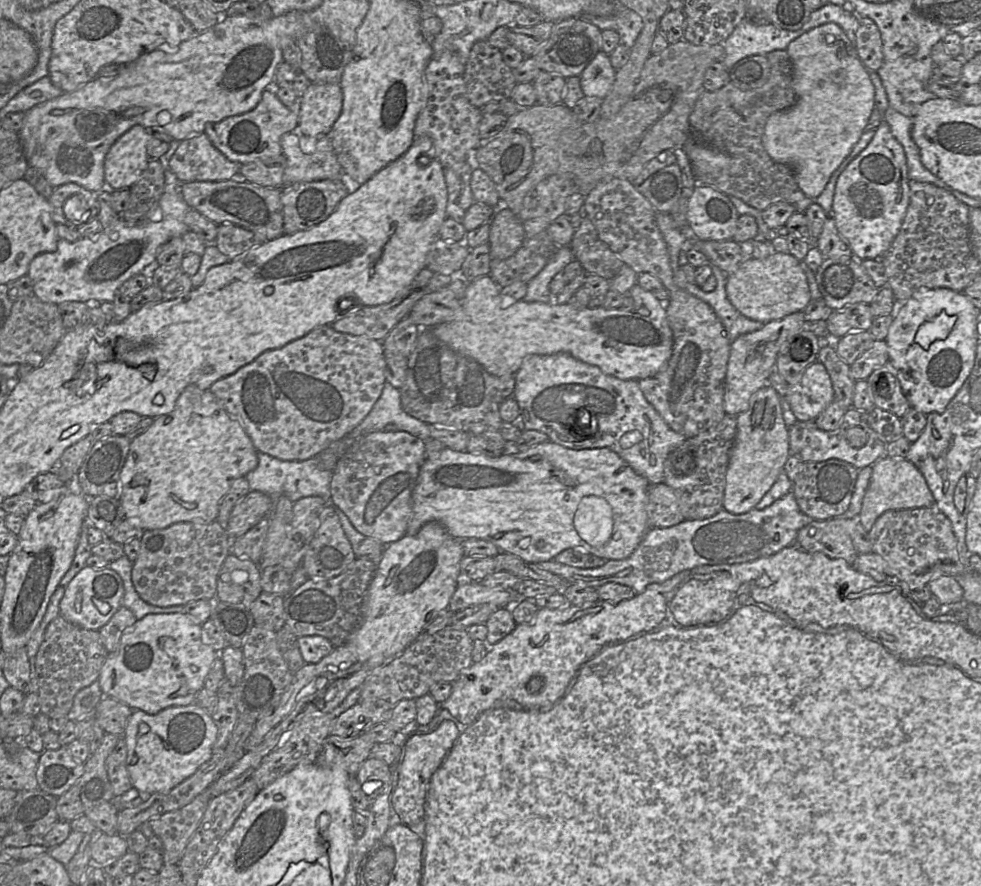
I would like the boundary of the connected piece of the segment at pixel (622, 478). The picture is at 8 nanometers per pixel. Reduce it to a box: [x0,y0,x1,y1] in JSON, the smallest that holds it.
[406,441,650,563]

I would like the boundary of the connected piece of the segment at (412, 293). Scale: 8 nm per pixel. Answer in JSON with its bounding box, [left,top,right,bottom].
[331,273,451,341]

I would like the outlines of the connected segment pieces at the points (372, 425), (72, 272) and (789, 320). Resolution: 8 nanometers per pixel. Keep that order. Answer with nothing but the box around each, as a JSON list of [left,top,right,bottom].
[[347,382,430,441],[27,168,190,305],[725,312,804,416]]

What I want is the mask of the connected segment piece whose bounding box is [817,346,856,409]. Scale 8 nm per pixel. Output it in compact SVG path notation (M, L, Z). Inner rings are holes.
M830 346L820 348L817 361L821 362L830 375L834 390L834 400L845 409L853 406L855 380L846 364Z

